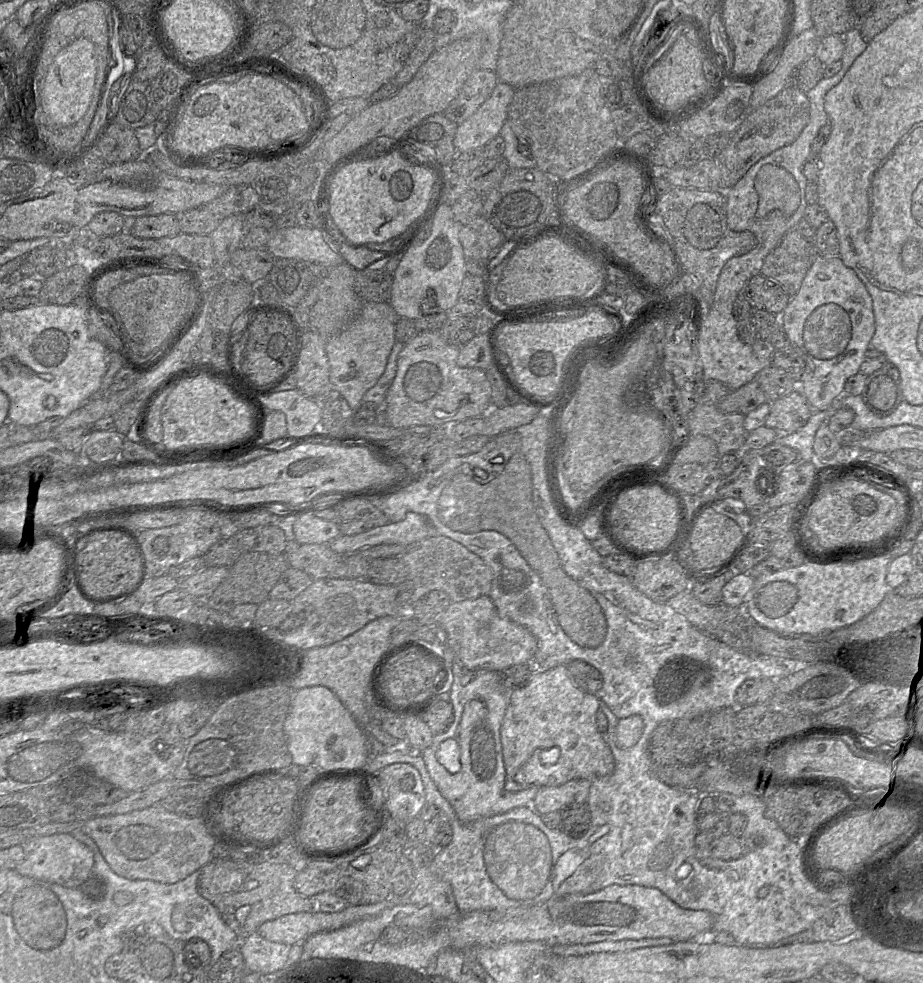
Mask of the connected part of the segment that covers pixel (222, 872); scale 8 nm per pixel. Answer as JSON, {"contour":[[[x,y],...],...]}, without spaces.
{"contour":[[[211,860],[199,869],[198,892],[216,908],[223,921],[236,933],[239,941],[256,932],[264,922],[287,914],[309,911],[334,913],[348,906],[333,892],[322,892],[312,897],[300,895],[294,889],[297,873],[289,864]]]}

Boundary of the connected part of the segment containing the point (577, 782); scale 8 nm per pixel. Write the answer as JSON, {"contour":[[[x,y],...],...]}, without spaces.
{"contour":[[[573,779],[559,786],[539,787],[530,806],[539,815],[587,802],[591,780]]]}

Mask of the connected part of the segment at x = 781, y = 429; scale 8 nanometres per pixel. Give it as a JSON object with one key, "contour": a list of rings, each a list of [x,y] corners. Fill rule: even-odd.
{"contour":[[[797,388],[789,395],[771,402],[765,426],[778,433],[792,433],[803,427],[812,414],[813,409],[808,400]]]}

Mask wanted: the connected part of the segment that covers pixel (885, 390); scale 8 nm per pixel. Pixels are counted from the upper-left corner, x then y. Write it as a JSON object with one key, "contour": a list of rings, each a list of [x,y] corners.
{"contour":[[[886,362],[880,369],[867,376],[862,399],[877,416],[888,416],[904,401],[898,368]]]}

